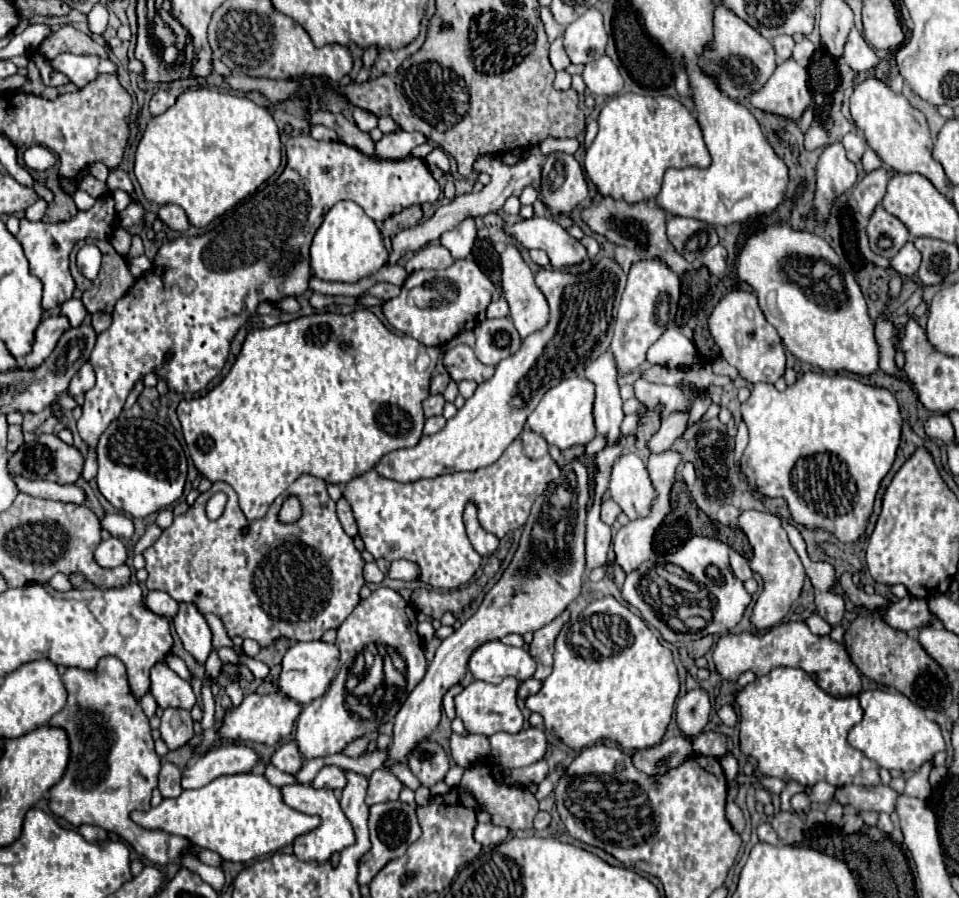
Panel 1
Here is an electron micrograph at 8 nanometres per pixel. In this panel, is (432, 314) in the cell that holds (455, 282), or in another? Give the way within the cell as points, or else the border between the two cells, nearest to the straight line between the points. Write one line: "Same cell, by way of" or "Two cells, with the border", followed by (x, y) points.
Same cell, by way of (436, 314)

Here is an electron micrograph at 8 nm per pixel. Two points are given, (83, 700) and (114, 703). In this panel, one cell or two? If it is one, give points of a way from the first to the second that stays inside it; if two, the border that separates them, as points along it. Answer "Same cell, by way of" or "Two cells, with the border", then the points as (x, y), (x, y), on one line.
Same cell, by way of (113, 699)

